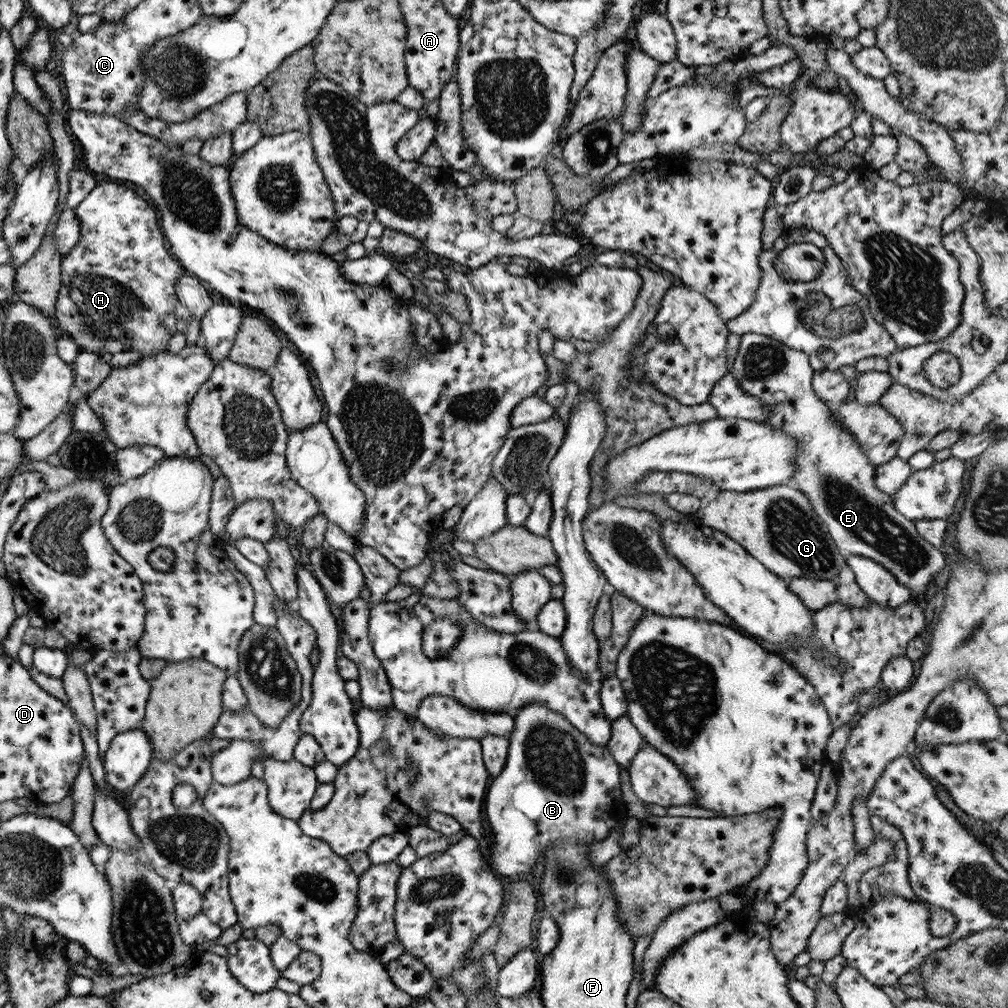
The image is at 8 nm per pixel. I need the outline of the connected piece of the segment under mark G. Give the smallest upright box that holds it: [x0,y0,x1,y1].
[696,485,847,581]

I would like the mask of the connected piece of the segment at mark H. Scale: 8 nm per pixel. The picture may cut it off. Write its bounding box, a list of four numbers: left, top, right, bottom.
[54,181,187,368]

